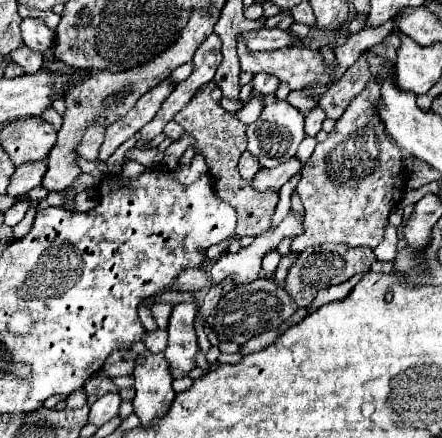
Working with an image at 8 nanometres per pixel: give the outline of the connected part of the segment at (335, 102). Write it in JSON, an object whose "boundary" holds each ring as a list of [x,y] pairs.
{"boundary":[[[359,56],[359,60],[347,70],[347,74],[321,96],[319,106],[323,108],[327,118],[339,120],[345,108],[351,104],[351,98],[361,94],[367,82],[371,80],[377,80],[377,78],[371,76],[371,70],[367,66],[367,56]]]}

